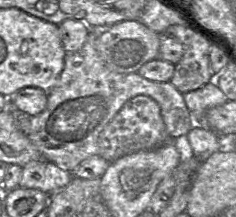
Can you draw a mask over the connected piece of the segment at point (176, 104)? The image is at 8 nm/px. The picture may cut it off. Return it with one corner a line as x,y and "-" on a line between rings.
90,28
84,46
77,52
66,54
63,71
57,83
48,92
48,104
45,110
35,116
19,115
18,117
20,129
38,149
42,160
53,162
69,172
72,172
85,159
99,155
100,133
123,105
136,96
146,95
158,103
169,140
187,135
196,125
186,106
183,94
171,82
151,81
140,76
139,73
121,74
107,68
98,52
98,36
99,30

